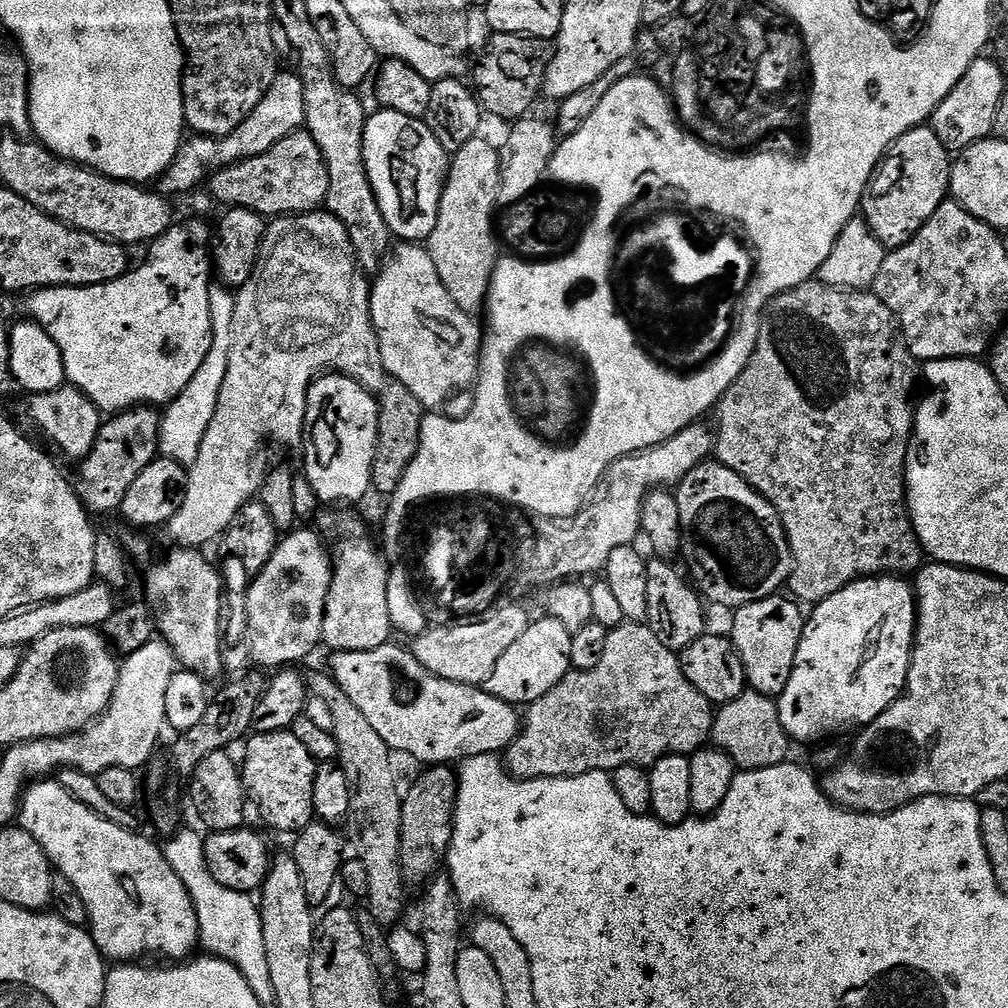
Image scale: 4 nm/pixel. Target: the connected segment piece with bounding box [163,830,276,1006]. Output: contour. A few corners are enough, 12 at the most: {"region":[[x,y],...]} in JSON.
{"region":[[180,830],[166,862],[194,902],[203,951],[275,1005],[262,918],[214,882],[203,835]]}

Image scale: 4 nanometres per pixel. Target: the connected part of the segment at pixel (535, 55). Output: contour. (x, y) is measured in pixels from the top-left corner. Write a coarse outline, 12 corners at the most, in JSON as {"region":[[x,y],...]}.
{"region":[[528,36],[491,37],[474,91],[500,120],[541,99],[553,49]]}

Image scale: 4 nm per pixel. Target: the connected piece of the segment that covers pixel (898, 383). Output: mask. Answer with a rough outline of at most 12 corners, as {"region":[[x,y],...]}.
{"region":[[875,291],[768,301],[714,456],[815,606],[925,563],[922,368]]}

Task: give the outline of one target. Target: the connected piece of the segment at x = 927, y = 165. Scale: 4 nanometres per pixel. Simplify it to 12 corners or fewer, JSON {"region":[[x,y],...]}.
{"region":[[931,126],[888,147],[862,218],[900,248],[949,199],[952,161]]}

